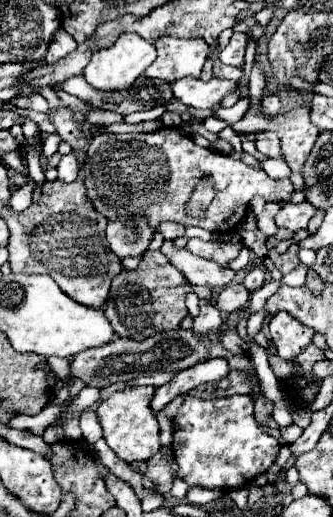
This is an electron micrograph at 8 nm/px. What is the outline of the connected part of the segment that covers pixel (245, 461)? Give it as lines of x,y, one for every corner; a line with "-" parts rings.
187,395
175,415
173,457
179,465
177,475
205,489
237,489
253,477
265,473
281,449
279,439
265,433
253,415
253,399
249,395
231,395
223,399
197,399

